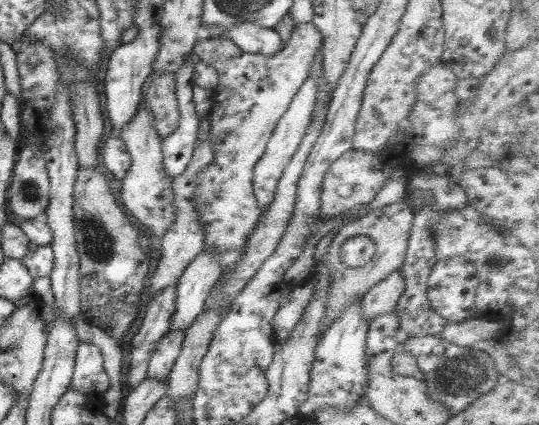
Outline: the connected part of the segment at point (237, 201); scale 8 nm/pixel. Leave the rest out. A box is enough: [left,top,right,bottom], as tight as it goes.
[192,23,323,273]

